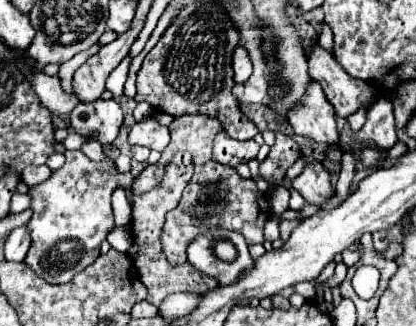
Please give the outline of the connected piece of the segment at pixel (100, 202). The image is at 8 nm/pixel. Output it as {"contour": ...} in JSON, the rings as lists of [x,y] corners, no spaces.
{"contour":[[[67,151],[67,161],[61,169],[53,171],[51,177],[35,187],[29,187],[31,197],[31,219],[27,229],[31,231],[31,249],[27,253],[25,263],[39,273],[47,283],[67,283],[73,279],[75,273],[83,271],[99,257],[99,247],[105,241],[107,233],[113,229],[113,209],[111,209],[111,195],[119,187],[129,187],[133,183],[131,173],[119,173],[117,165],[109,159],[91,161],[81,151]]]}

